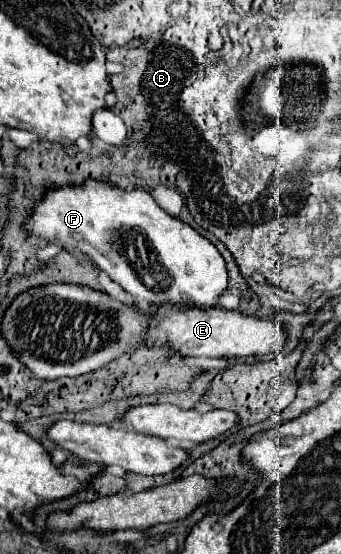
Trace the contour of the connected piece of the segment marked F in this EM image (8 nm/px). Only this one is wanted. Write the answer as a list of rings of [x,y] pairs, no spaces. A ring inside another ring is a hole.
[[[87,177],[83,183],[53,185],[45,189],[39,201],[35,201],[23,229],[31,241],[41,245],[57,241],[65,249],[85,253],[101,271],[145,305],[171,301],[211,307],[215,305],[215,297],[227,289],[227,269],[217,247],[185,221],[163,211],[143,189],[125,191],[111,181],[99,181],[93,177]],[[119,231],[135,233],[131,237],[131,263],[127,255],[119,251]],[[143,267],[147,267],[147,273],[143,273]]]

